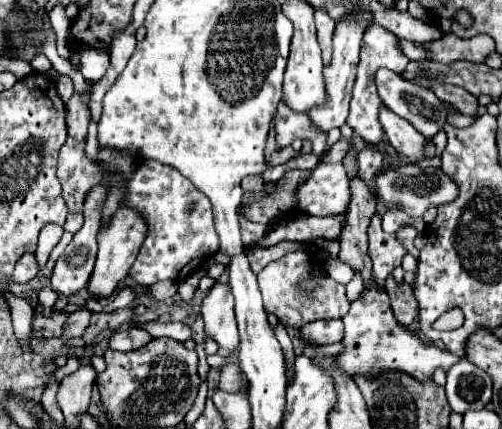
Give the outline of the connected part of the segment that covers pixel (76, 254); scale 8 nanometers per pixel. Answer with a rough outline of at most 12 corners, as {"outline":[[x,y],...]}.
{"outline":[[91,189],[84,224],[57,259],[51,289],[73,295],[91,277],[107,191]]}

